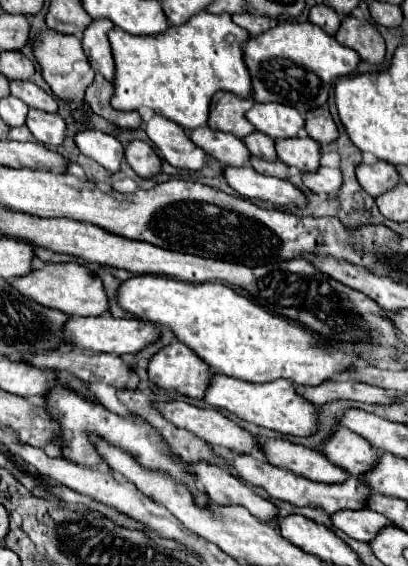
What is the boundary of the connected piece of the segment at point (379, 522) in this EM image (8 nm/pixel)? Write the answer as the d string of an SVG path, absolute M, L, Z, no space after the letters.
M367 507L363 509L341 509L331 517L331 523L335 529L347 533L349 537L353 539L359 539L359 541L365 541L369 543L371 537L383 527L383 525L391 525L391 521L387 521L387 517L379 515L377 511L371 511Z

